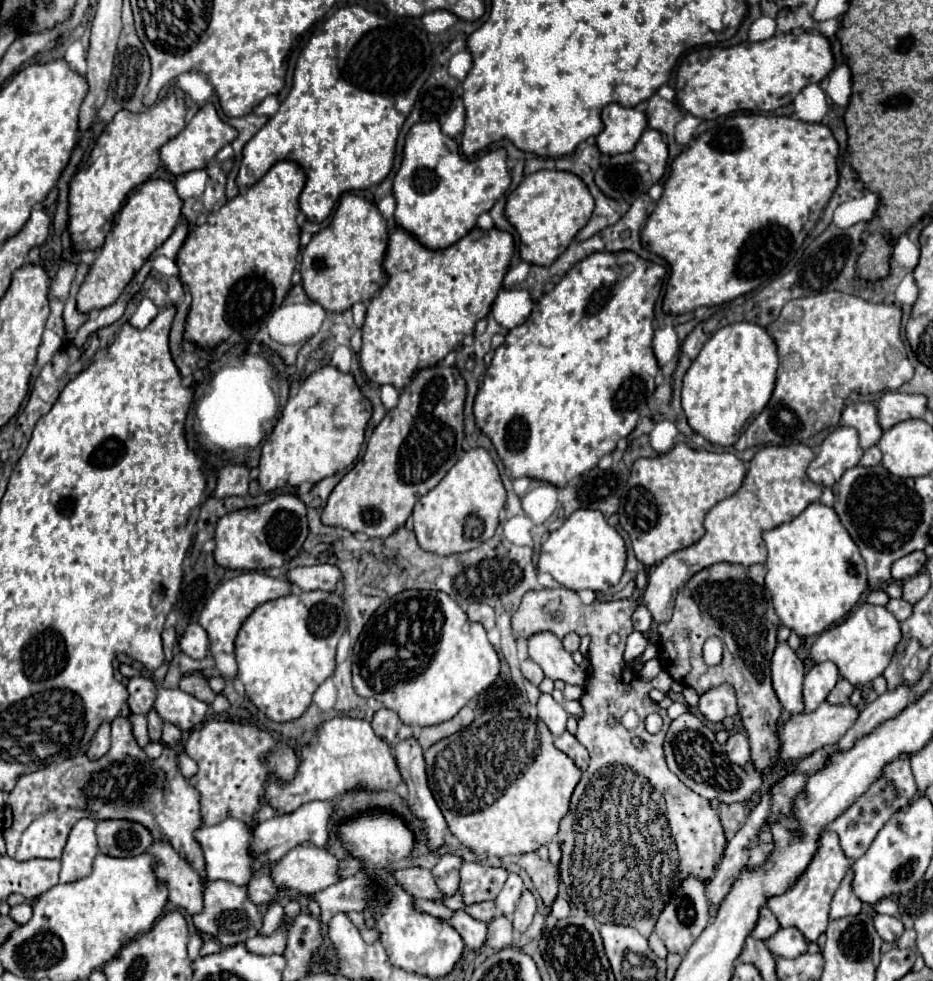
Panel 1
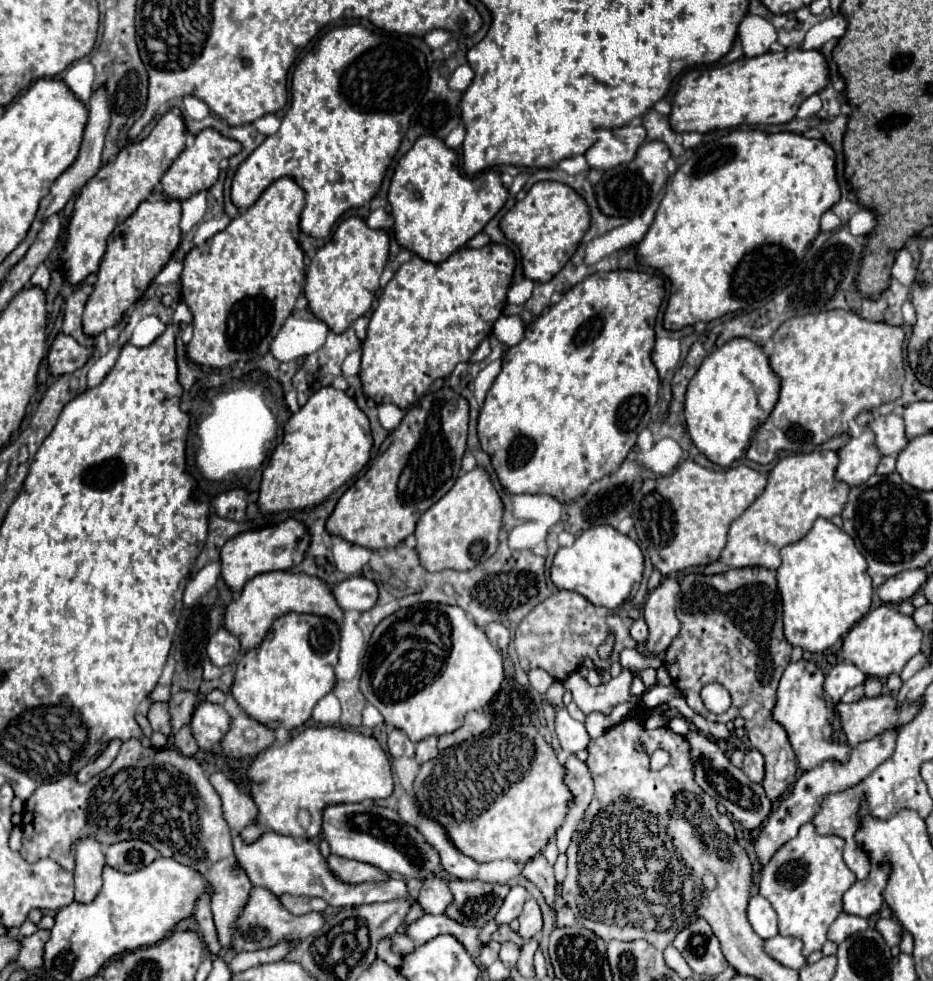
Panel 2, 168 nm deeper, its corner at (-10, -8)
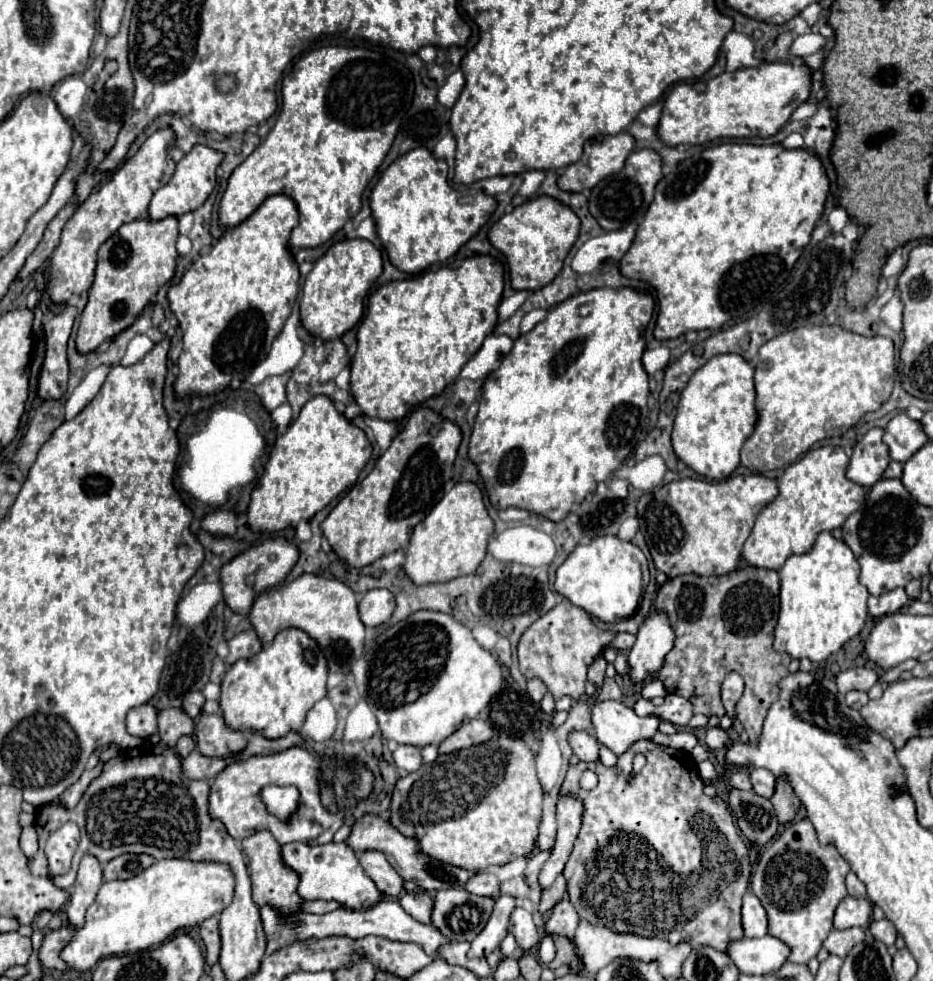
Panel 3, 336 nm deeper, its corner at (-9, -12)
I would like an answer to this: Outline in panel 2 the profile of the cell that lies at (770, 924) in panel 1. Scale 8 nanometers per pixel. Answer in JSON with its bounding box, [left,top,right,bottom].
[747,894,777,940]

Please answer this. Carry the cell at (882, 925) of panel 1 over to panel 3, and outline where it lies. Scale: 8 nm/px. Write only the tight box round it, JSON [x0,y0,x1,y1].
[870,920,896,946]

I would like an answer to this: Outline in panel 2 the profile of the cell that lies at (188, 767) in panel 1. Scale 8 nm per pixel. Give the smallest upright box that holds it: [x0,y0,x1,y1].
[209,774,257,832]

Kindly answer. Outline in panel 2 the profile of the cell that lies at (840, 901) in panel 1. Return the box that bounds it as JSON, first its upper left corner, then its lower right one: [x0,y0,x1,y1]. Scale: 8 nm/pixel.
[827,912,867,944]

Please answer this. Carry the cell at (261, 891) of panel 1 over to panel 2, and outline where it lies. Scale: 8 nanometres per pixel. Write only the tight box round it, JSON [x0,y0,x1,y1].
[279,894,327,914]

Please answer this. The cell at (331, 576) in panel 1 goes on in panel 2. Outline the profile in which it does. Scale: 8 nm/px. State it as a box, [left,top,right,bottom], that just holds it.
[333,576,379,612]

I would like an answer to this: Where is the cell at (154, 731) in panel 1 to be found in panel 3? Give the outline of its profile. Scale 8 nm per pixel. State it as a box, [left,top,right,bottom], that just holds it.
[182,692,204,718]

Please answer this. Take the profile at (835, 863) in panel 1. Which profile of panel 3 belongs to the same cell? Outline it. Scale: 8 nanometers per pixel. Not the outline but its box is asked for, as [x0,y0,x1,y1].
[752,818,850,964]

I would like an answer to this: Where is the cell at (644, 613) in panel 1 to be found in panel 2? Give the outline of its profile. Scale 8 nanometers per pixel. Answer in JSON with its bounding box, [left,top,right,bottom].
[631,618,647,644]

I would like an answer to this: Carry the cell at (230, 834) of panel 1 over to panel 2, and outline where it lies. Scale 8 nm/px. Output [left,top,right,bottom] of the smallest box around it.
[233,830,407,908]

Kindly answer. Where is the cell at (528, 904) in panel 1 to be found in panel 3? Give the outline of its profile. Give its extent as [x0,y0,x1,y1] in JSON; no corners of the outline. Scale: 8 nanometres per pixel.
[510,906,540,950]

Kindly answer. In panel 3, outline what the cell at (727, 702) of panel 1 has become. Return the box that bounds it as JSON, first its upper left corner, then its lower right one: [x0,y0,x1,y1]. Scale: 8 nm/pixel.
[721,672,744,720]

